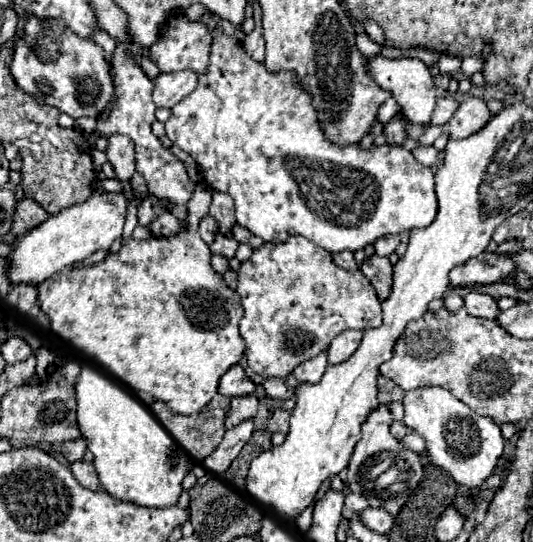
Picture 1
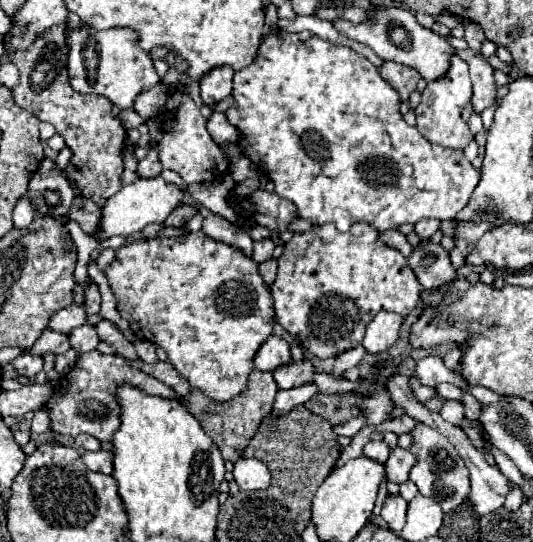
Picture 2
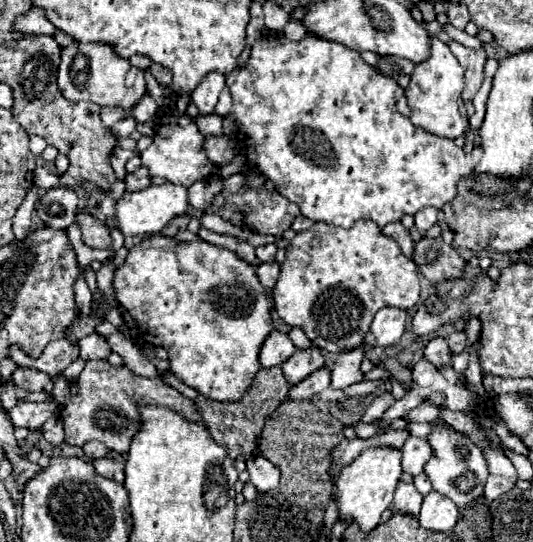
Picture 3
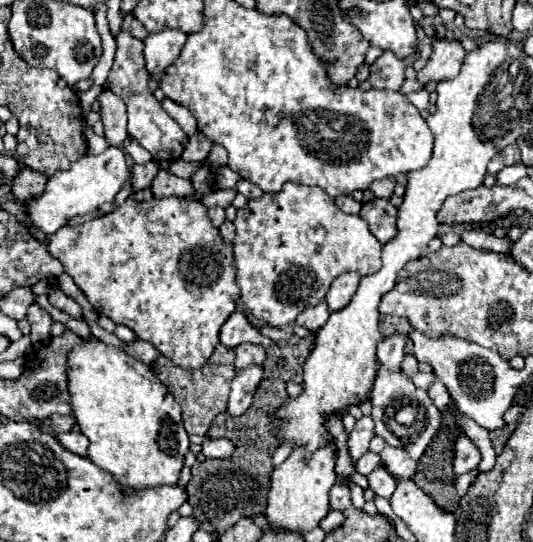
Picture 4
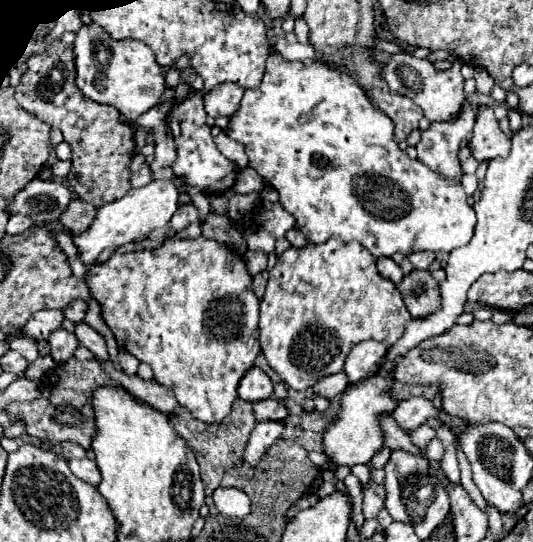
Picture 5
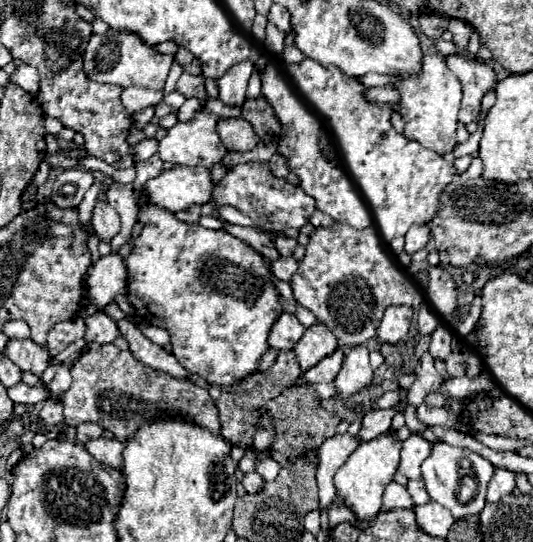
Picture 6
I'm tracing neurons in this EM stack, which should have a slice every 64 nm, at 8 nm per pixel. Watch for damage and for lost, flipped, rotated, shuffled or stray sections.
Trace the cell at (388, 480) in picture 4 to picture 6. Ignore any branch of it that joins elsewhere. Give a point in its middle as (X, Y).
(396, 498)

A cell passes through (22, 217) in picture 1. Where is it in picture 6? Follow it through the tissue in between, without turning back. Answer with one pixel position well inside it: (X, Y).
(105, 221)

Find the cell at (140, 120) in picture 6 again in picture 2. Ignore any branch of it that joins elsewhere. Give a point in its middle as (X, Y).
(131, 119)

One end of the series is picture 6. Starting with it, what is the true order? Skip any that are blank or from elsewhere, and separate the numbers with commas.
6, 3, 2, 5, 4, 1

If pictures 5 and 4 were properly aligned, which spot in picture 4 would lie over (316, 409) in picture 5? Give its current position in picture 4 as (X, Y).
(302, 345)

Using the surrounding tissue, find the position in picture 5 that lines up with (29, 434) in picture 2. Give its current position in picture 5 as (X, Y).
(14, 434)

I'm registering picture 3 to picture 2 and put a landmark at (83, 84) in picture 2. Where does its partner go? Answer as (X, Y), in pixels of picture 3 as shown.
(71, 95)

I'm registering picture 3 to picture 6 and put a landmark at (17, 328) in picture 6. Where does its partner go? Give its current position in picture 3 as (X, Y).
(17, 349)

